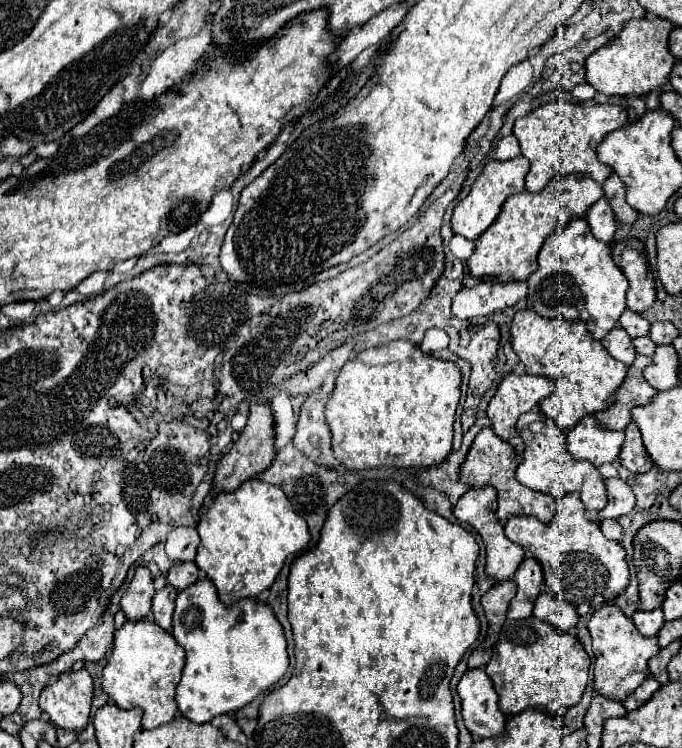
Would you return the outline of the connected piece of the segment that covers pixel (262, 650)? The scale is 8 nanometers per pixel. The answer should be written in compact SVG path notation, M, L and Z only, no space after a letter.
M203 578L195 582L191 588L185 588L179 592L175 600L171 634L187 652L183 676L181 676L181 682L177 684L177 706L181 714L195 724L205 724L219 714L229 714L243 708L255 696L263 694L273 684L277 684L289 666L285 634L273 610L267 604L259 602L257 598L243 598L239 604L225 608L219 602L217 588L215 584L211 584L209 578Z

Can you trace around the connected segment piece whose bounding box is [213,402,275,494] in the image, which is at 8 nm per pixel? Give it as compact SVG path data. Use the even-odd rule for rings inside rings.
M259 402L259 404L251 406L245 430L233 442L233 448L227 454L223 454L223 458L219 460L219 466L217 466L217 472L215 472L215 478L213 478L215 494L235 492L245 480L255 478L257 474L265 472L271 466L271 462L275 458L275 448L273 448L273 434L275 432L271 428L271 422L273 422L273 416L271 416L269 404Z

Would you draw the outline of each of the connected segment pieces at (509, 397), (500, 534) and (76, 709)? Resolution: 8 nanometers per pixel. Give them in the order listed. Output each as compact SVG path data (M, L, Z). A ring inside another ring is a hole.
M511 372L511 374L507 374L507 376L501 380L495 396L491 398L491 402L489 402L489 406L487 406L487 416L489 416L489 420L491 420L491 428L495 430L495 434L497 434L501 440L509 442L509 444L515 448L517 454L521 454L523 448L525 448L525 446L523 446L523 440L517 436L517 430L515 430L517 418L519 418L523 412L533 410L533 408L539 404L539 400L543 400L545 396L549 396L553 390L555 390L555 382L551 382L547 376L531 376L531 374L515 374L515 372Z
M485 486L485 488L471 488L469 492L465 492L459 502L453 506L453 514L457 520L463 520L467 522L469 526L473 526L483 542L485 542L485 548L487 548L487 574L497 580L497 582L503 582L503 580L509 580L513 578L515 570L519 568L523 556L525 556L525 550L519 546L519 544L513 544L505 532L503 532L503 526L499 524L497 516L495 516L495 508L497 508L497 492L495 488L491 486Z
M83 668L79 672L65 672L57 682L43 688L39 706L49 714L55 726L79 732L89 724L91 700L93 678Z

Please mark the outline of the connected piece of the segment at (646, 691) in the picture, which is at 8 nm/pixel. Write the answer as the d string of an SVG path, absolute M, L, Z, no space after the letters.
M649 676L649 678L647 678L647 680L645 680L645 682L643 682L635 692L633 692L633 696L637 698L639 704L645 704L645 702L653 696L653 692L655 692L659 686L661 686L661 684Z

